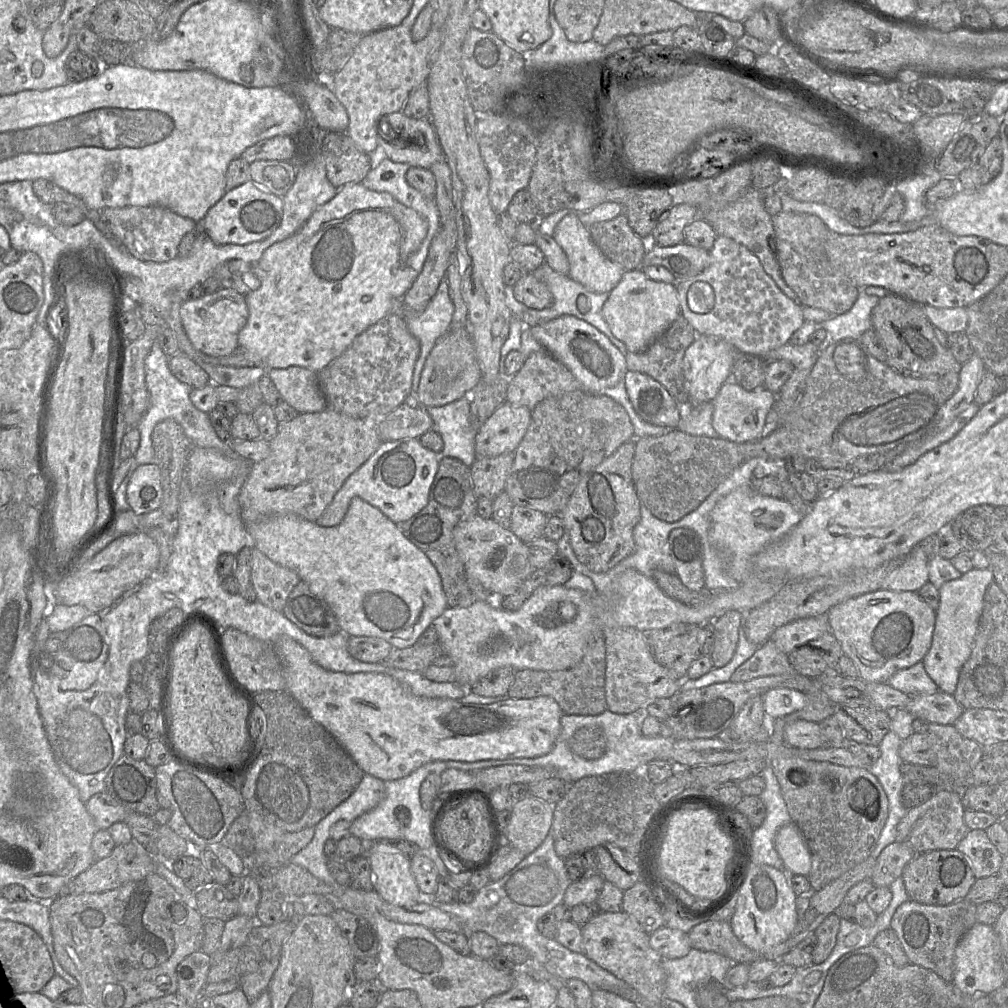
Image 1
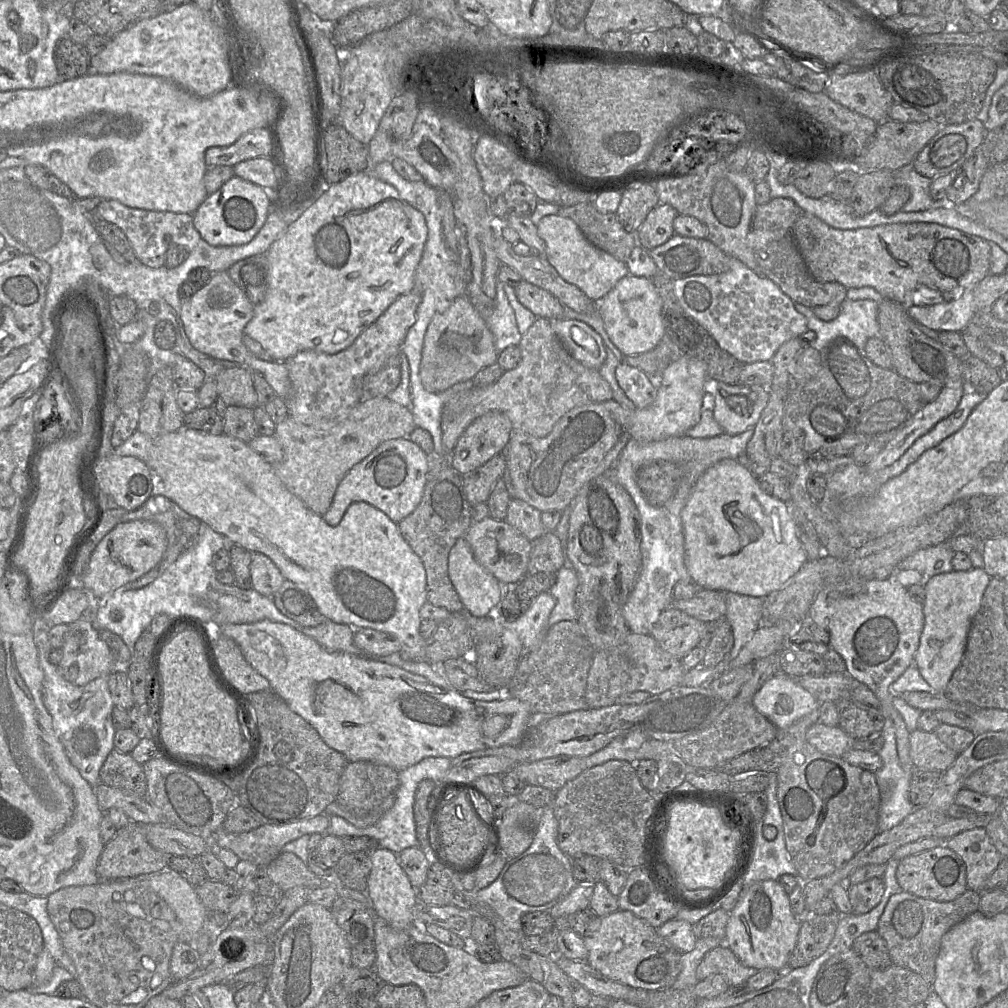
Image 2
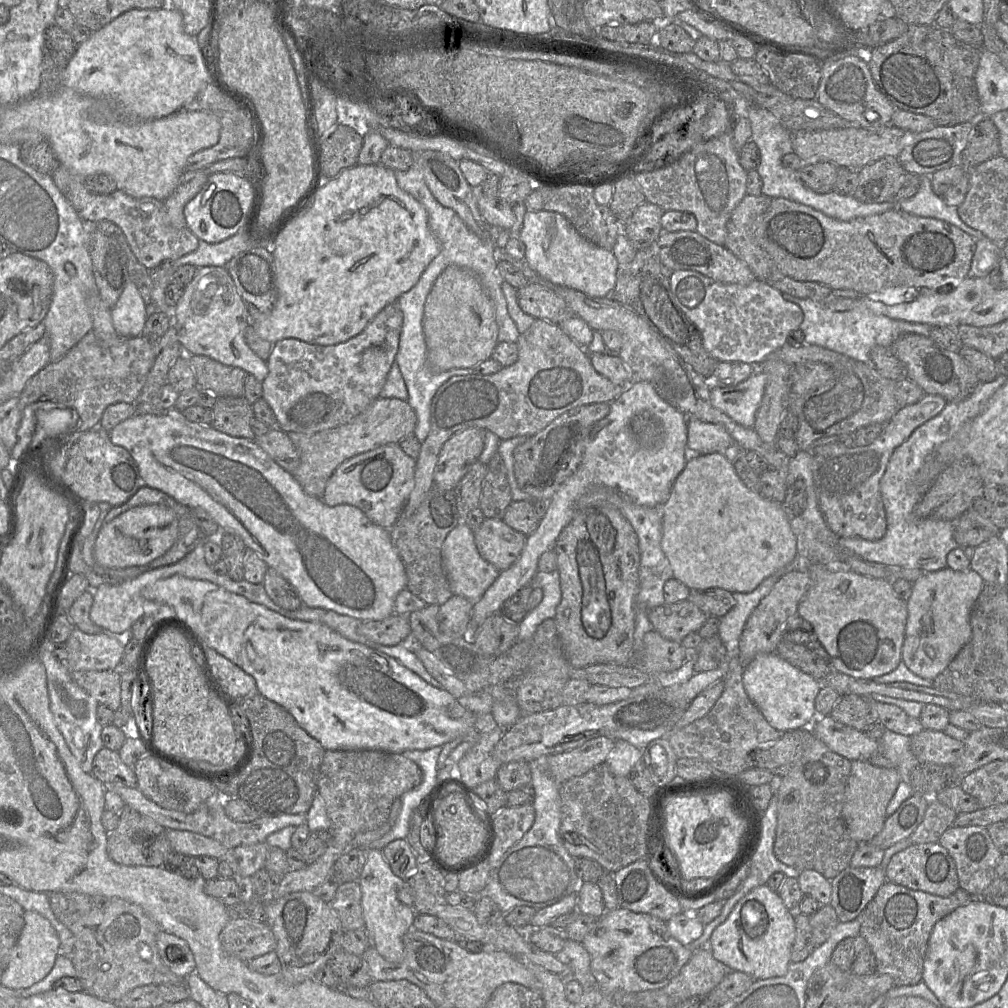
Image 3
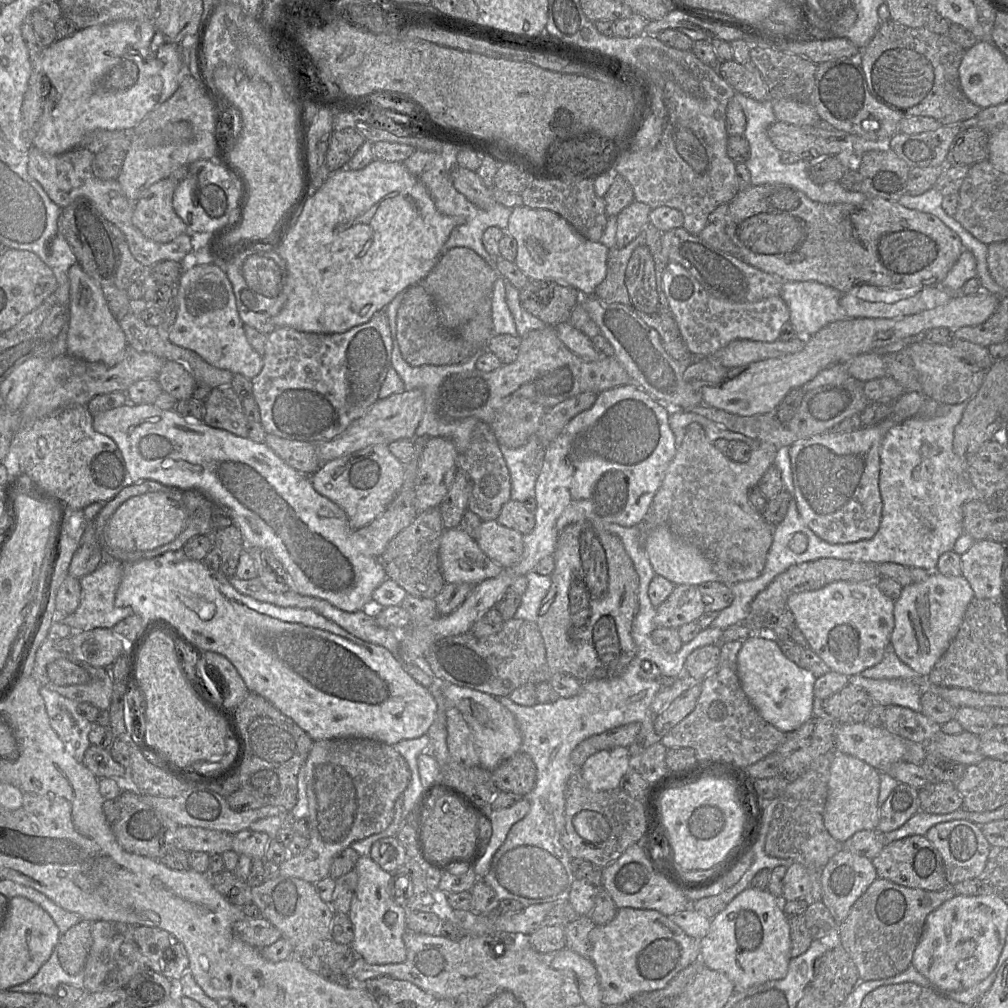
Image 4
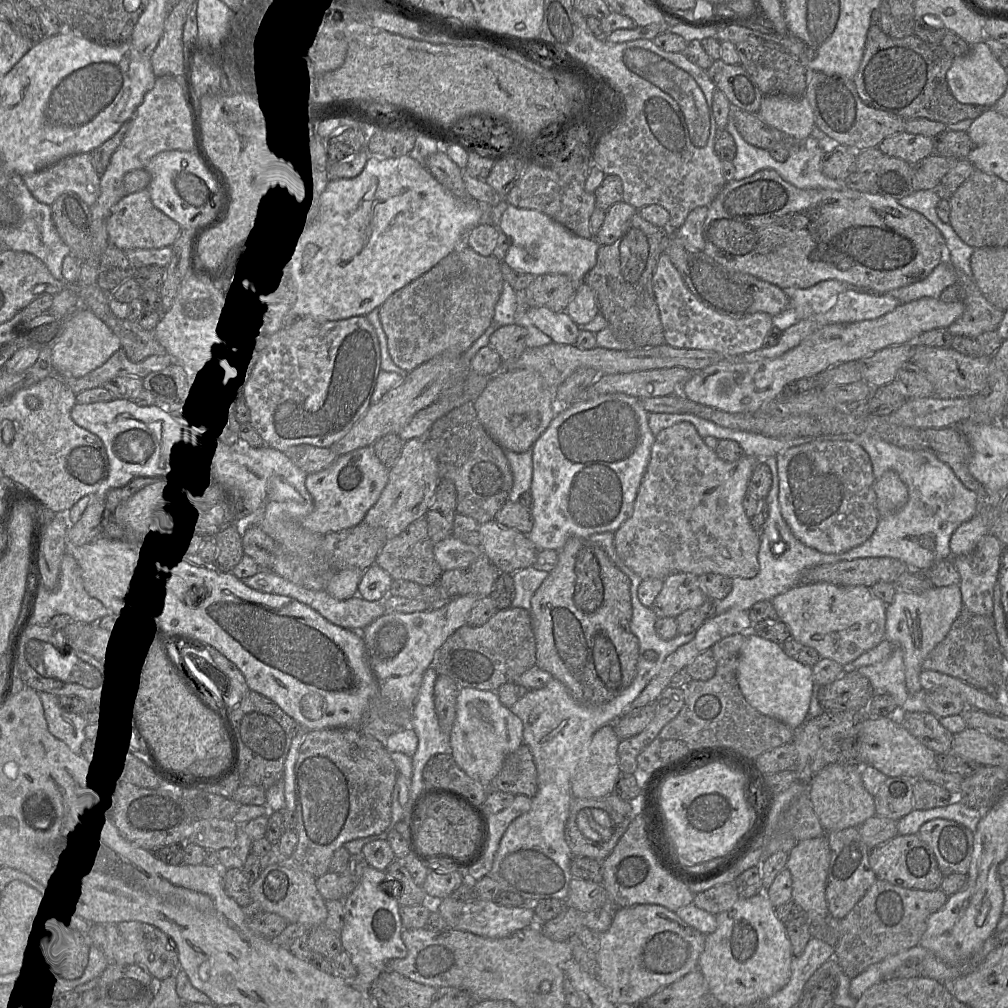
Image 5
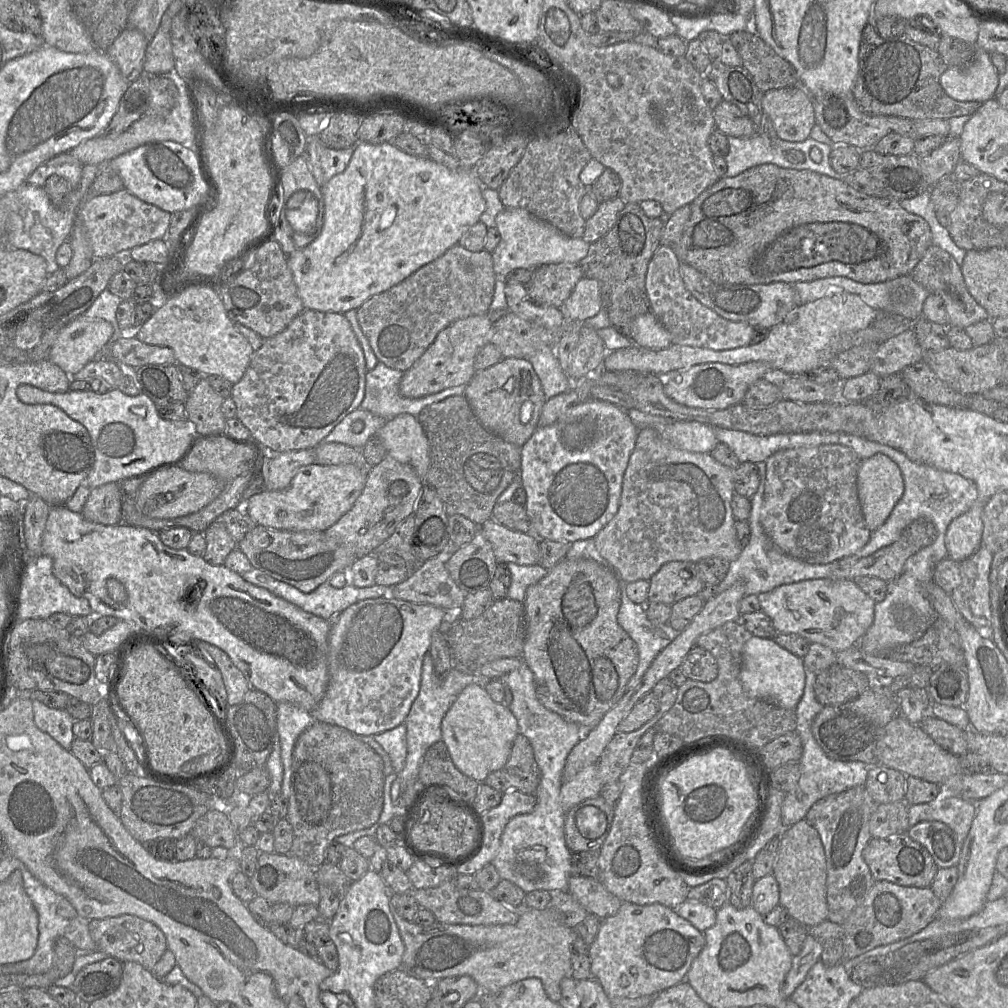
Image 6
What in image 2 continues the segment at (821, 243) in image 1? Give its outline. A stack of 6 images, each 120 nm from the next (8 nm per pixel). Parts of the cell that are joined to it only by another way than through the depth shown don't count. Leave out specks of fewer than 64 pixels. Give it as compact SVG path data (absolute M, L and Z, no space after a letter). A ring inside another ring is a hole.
M772 198L766 204L757 205L750 224L748 245L752 248L757 264L761 268L761 277L774 282L793 302L809 308L813 309L824 305L841 305L847 299L847 288L837 282L817 281L807 269L795 244L793 225L803 212L803 209L790 198Z

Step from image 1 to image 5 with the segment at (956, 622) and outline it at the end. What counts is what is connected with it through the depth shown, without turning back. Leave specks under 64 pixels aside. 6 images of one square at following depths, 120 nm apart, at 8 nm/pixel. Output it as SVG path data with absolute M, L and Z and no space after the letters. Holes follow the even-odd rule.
M959 585L945 587L931 587L921 594L912 594L897 591L893 601L886 606L886 633L885 639L903 654L905 665L905 683L910 694L919 692L922 687L919 676L923 670L922 663L927 655L946 637L953 622L963 609L961 590Z

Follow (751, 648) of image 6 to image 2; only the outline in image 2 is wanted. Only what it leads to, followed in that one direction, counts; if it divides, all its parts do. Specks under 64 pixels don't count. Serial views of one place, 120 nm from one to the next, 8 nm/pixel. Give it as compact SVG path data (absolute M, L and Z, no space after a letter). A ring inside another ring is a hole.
M784 673L774 675L767 680L754 695L752 704L777 729L788 728L818 707L816 698L804 689L796 679Z

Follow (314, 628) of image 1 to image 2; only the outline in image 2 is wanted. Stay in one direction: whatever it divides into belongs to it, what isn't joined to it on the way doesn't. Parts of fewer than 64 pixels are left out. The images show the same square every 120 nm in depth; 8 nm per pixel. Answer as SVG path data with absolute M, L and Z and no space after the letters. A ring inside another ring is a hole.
M286 579L272 600L283 615L301 626L315 627L327 620L305 589Z

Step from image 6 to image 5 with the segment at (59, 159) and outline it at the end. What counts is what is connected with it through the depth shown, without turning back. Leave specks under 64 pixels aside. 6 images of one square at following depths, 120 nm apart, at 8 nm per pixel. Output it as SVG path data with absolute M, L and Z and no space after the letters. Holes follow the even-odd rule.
M81 153L61 159L41 171L22 176L23 182L39 202L52 205L65 192L76 193L88 206L92 206L100 194L100 175L96 172L91 153Z

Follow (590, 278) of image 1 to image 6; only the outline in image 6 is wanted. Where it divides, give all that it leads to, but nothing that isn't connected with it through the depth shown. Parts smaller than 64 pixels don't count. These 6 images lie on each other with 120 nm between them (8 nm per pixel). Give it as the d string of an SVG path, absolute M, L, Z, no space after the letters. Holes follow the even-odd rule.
M504 208L496 216L496 228L500 232L501 240L491 255L497 277L505 277L517 268L534 270L546 264L579 263L587 255L590 246L582 238L569 237L550 223L521 208Z

